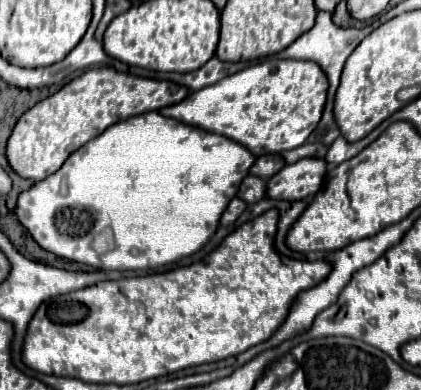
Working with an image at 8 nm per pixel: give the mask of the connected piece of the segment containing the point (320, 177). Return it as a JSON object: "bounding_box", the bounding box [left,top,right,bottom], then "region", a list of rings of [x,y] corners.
{"bounding_box":[268,158,328,200],"region":[[[304,158],[284,166],[268,180],[268,198],[310,200],[322,188],[328,172],[324,158]]]}

